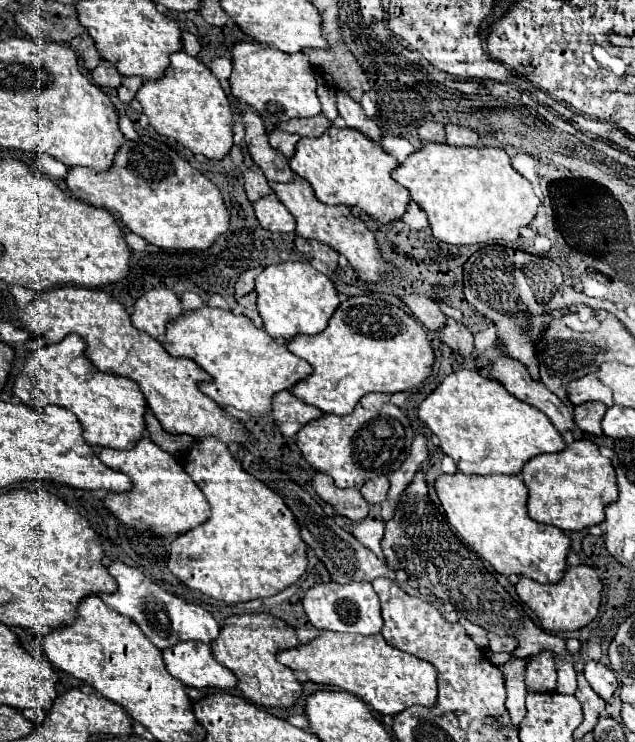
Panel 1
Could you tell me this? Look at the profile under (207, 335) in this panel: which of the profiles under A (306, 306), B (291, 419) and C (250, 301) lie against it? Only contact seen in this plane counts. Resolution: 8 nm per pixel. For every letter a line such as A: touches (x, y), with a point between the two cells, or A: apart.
A: touches (272, 337)
B: touches (272, 397)
C: touches (251, 320)

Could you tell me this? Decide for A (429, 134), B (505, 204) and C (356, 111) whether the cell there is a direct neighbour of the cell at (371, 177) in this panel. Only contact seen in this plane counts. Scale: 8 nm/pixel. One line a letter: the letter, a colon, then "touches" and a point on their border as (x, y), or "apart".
A: apart
B: touches (399, 182)
C: touches (362, 133)

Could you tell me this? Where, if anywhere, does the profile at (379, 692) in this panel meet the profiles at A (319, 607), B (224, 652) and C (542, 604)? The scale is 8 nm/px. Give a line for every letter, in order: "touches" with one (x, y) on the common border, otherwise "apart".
A: touches (349, 632)
B: touches (281, 662)
C: apart

